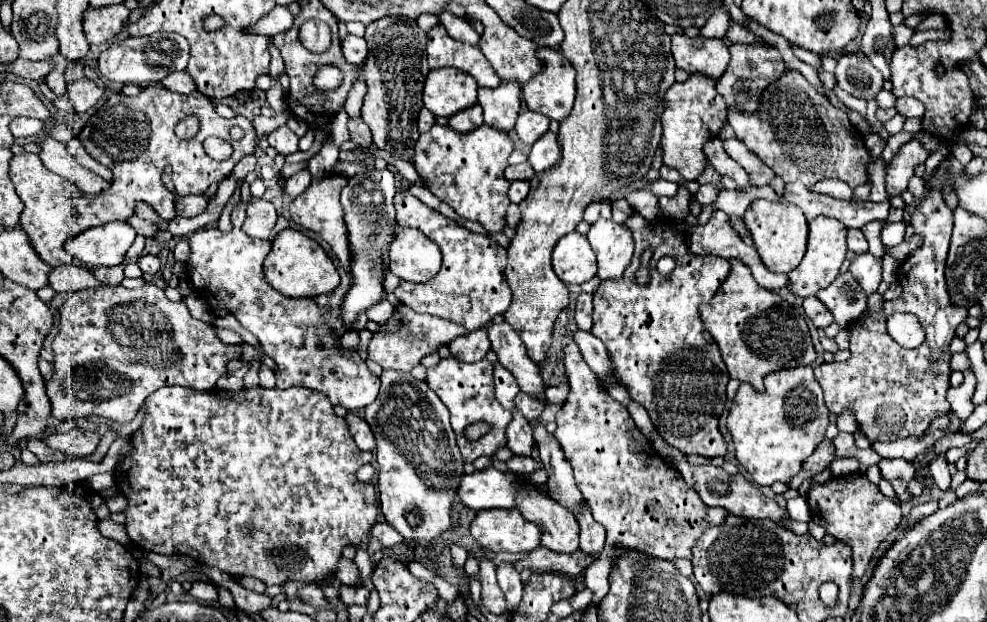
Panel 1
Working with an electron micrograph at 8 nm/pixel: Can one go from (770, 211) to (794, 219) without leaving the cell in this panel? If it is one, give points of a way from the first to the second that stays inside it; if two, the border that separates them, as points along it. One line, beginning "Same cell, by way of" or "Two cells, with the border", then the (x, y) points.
Same cell, by way of (782, 211)

